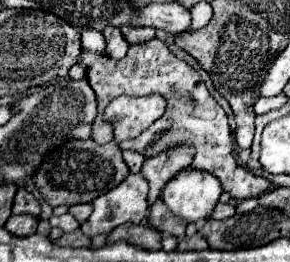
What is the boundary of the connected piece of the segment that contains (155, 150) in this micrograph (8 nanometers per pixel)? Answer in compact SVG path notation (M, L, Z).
M152 38L142 44L132 44L128 48L128 54L122 60L114 60L106 54L82 50L82 54L78 56L78 64L86 66L86 78L98 98L98 116L92 126L92 138L98 144L108 144L114 140L114 126L102 118L110 100L118 98L120 94L134 94L134 96L162 94L166 98L164 116L158 118L138 138L120 142L118 144L120 150L132 150L132 152L138 152L150 158L166 150L172 150L176 146L188 144L190 148L196 148L190 168L214 174L220 180L222 190L228 192L236 200L260 196L272 186L266 178L254 176L244 166L236 164L232 156L232 130L228 126L228 118L224 110L210 96L200 74L190 64L186 64L182 58L174 56L162 40Z

